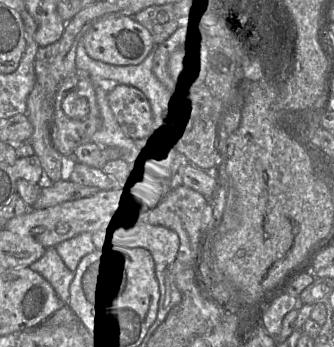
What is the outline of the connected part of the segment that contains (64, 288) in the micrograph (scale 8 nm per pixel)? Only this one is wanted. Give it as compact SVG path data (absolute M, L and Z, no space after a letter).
M55 247L46 249L44 255L29 267L50 283L59 300L65 305L69 299L74 272L67 268Z

